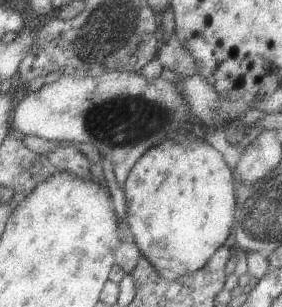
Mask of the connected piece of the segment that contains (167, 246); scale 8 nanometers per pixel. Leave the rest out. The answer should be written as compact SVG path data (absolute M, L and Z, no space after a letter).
M185 132L151 148L136 163L124 186L127 219L134 241L158 274L173 281L199 271L226 244L237 217L236 177L220 150L216 150L206 138L194 138Z

